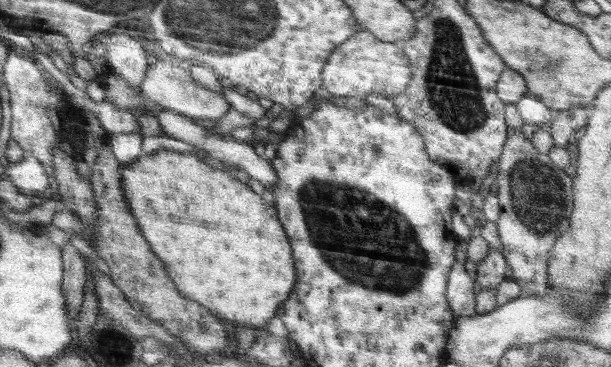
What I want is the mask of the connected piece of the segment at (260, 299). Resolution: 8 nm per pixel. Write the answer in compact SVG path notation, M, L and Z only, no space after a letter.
M159 149L150 155L141 155L129 164L121 164L120 177L122 182L121 191L123 191L125 203L129 205L131 215L133 215L133 219L137 221L139 231L143 233L143 239L149 243L151 250L155 252L155 257L161 260L161 263L165 266L167 275L173 281L173 284L175 284L181 295L189 300L202 304L205 308L208 308L208 311L213 316L217 316L223 320L231 320L231 322L236 324L251 326L258 330L263 330L269 320L277 316L275 312L277 312L279 304L281 304L281 302L285 304L285 302L289 300L290 294L293 293L295 266L293 266L293 258L291 258L291 244L289 244L289 240L287 240L287 236L285 236L285 230L283 230L283 226L277 222L277 218L273 218L273 216L275 216L275 208L269 208L261 196L257 196L257 194L255 194L251 188L247 188L245 184L237 182L229 172L207 165L207 163L201 161L197 155L179 153L171 149Z

